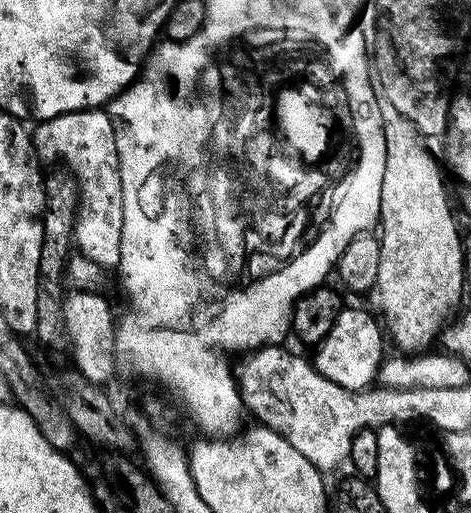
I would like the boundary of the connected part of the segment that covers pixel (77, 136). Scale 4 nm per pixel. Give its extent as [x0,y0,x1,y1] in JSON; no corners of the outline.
[31,107,120,270]

